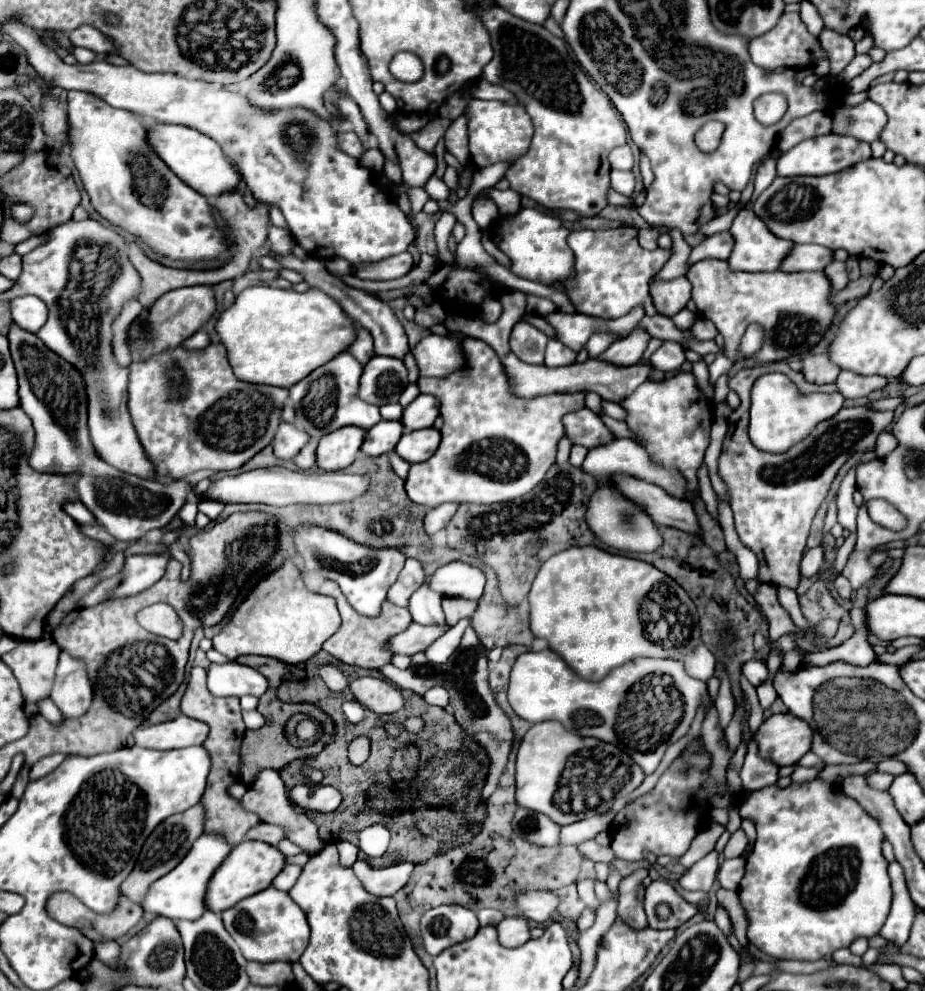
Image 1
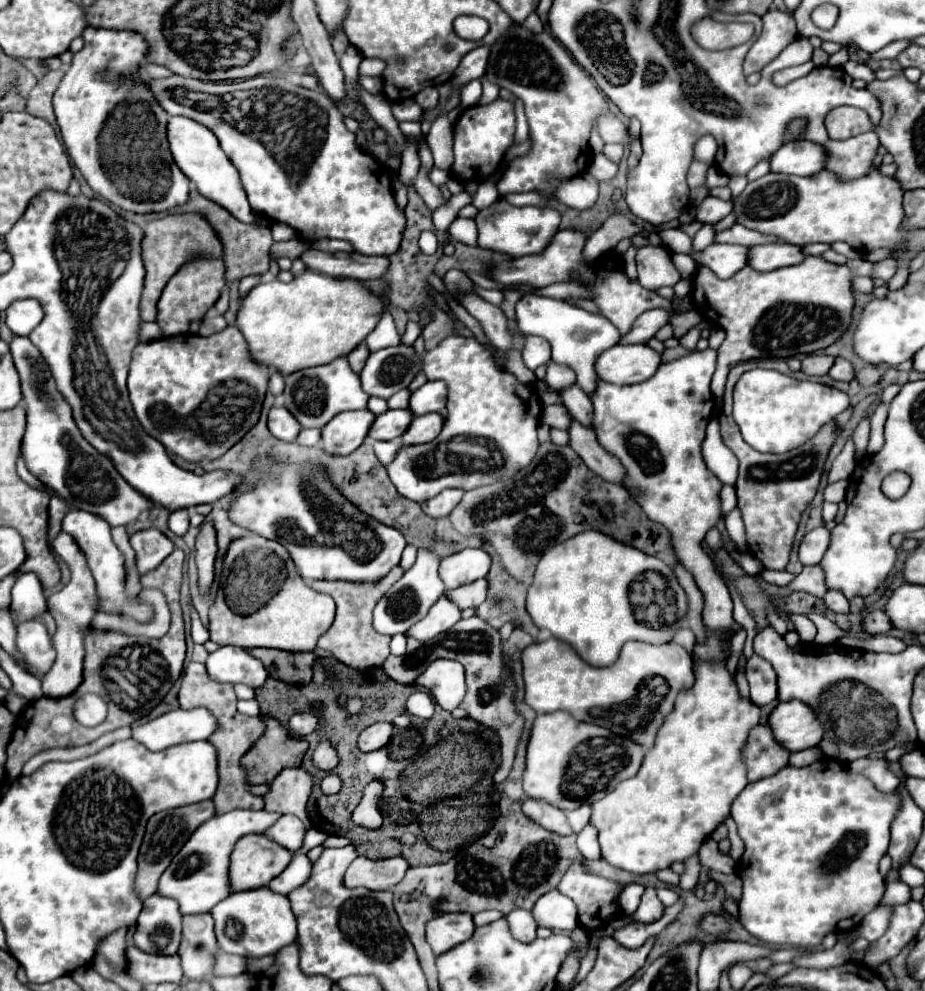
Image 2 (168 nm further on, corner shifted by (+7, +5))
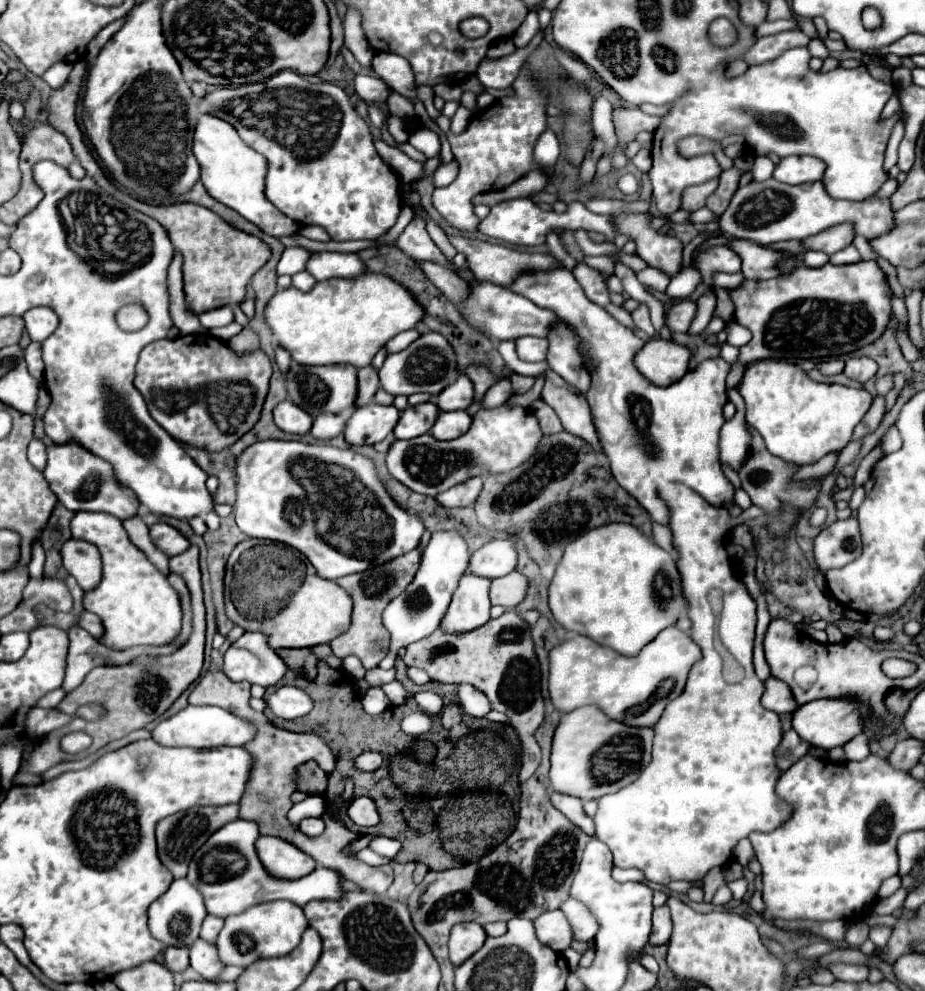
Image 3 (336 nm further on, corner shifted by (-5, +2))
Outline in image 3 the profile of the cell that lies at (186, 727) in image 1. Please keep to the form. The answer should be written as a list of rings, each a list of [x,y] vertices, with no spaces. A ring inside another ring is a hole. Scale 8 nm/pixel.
[[[188,706],[172,718],[160,722],[152,730],[152,738],[160,746],[192,746],[192,748],[218,748],[218,746],[244,746],[252,740],[256,728],[246,720],[218,708],[218,706]]]

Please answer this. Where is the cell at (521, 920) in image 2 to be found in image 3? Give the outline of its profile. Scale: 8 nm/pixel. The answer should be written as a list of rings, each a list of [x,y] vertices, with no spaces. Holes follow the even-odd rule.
[[[560,910],[544,912],[532,922],[536,928],[536,936],[538,936],[538,940],[542,940],[542,944],[554,948],[556,952],[562,952],[564,948],[570,946],[572,932],[570,932],[568,920],[564,918],[564,914]]]

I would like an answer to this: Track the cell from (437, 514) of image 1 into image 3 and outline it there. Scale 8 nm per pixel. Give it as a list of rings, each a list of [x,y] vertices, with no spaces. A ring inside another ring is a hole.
[[[470,478],[464,484],[458,484],[454,488],[450,488],[448,492],[442,492],[436,496],[438,504],[442,504],[444,508],[466,508],[470,506],[478,494],[482,490],[482,478]]]

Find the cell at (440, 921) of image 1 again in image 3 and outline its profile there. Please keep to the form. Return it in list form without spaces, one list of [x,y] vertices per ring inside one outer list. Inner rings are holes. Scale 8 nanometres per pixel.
[[[462,922],[456,924],[450,932],[448,948],[450,948],[450,960],[454,966],[460,966],[464,960],[468,960],[474,952],[482,948],[486,940],[486,932],[480,924],[474,922]]]

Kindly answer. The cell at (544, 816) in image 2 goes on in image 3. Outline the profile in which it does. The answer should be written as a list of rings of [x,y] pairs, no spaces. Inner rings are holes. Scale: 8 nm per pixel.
[[[554,792],[550,800],[554,802],[554,808],[558,808],[572,824],[576,824],[578,828],[582,828],[582,832],[586,832],[588,836],[594,836],[594,822],[592,822],[592,818],[588,818],[584,814],[582,802],[578,798]]]

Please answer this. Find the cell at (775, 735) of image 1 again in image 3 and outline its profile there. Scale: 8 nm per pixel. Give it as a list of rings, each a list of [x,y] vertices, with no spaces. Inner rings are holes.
[[[822,698],[798,706],[792,712],[792,728],[798,732],[798,736],[802,736],[802,740],[808,740],[810,746],[832,750],[846,744],[848,740],[852,740],[856,734],[862,732],[862,716],[864,708],[854,700]]]

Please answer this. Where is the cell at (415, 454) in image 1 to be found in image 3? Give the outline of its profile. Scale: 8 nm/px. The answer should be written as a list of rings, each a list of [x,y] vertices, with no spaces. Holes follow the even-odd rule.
[[[440,412],[430,434],[436,440],[454,440],[456,436],[462,436],[470,424],[472,418],[466,412]]]

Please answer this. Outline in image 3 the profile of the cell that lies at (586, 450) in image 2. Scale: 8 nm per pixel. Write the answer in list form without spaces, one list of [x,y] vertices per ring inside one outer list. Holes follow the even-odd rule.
[[[552,370],[546,372],[542,400],[558,414],[566,432],[586,440],[596,452],[602,452],[594,422],[592,422],[592,414],[590,414],[590,404],[584,400],[582,394],[578,394],[576,388],[566,384]]]

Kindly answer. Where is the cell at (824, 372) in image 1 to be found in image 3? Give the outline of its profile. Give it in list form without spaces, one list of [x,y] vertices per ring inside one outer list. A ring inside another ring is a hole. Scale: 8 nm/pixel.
[[[826,360],[826,362],[816,364],[816,368],[818,368],[822,374],[840,374],[840,372],[844,370],[844,362],[842,362],[842,360]]]

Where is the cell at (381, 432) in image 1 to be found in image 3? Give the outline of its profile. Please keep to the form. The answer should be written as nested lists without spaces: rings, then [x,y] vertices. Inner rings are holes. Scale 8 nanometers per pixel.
[[[432,402],[408,406],[400,414],[400,420],[394,428],[394,438],[396,440],[408,440],[408,438],[416,438],[416,436],[426,434],[434,426],[438,414],[440,414],[440,410]]]

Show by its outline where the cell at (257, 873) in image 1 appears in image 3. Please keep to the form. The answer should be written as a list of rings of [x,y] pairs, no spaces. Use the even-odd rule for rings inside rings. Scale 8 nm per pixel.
[[[260,836],[256,840],[256,852],[262,860],[262,866],[274,878],[294,880],[310,874],[316,868],[312,856],[304,854],[300,848],[294,848],[294,844],[274,836]]]

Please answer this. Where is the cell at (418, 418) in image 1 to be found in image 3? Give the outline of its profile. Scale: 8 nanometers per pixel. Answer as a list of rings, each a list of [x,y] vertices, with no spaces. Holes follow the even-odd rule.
[[[460,376],[450,388],[444,388],[436,396],[436,406],[442,412],[452,412],[452,410],[466,410],[472,404],[474,398],[474,386],[466,376]]]

